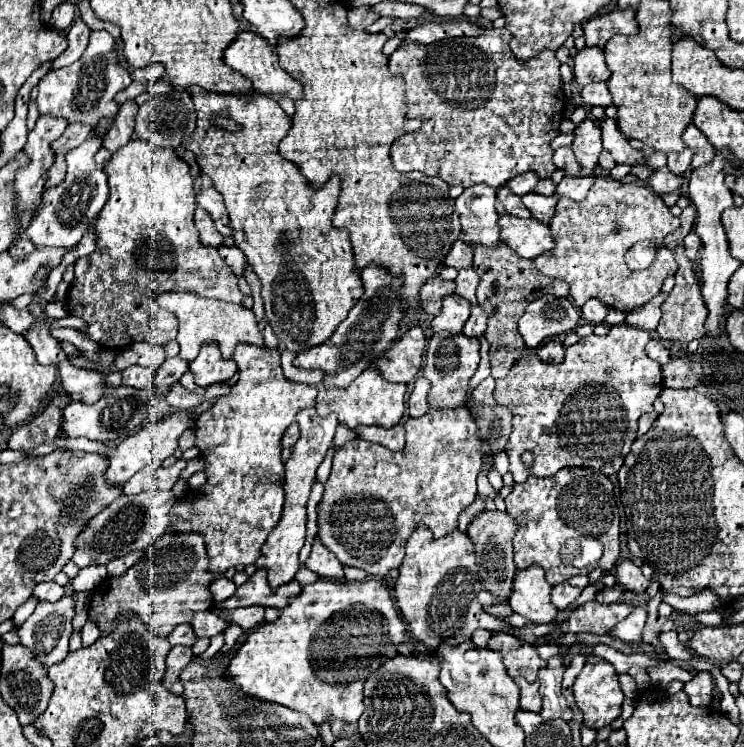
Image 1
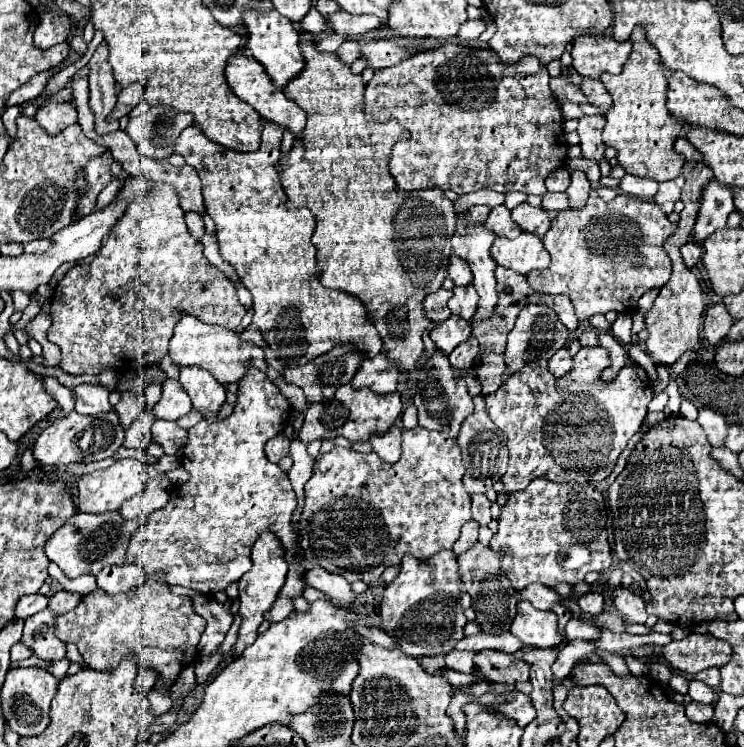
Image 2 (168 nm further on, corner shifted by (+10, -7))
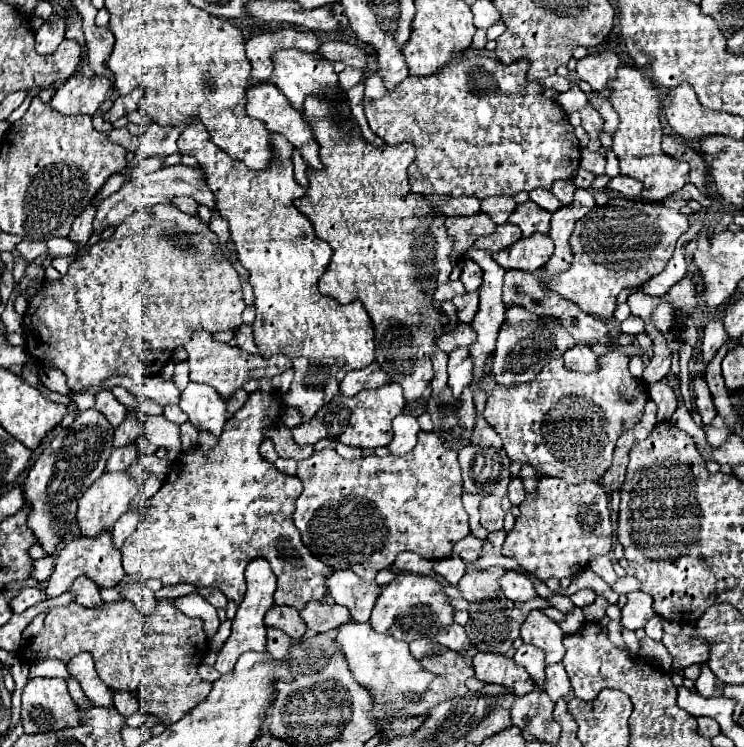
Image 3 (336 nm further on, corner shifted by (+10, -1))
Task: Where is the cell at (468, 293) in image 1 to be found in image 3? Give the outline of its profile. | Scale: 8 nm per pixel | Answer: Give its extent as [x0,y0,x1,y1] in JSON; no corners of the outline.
[454,292,478,322]

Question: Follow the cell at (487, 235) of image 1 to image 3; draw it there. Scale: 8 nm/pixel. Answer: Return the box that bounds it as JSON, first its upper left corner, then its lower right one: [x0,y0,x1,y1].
[466,246,506,380]

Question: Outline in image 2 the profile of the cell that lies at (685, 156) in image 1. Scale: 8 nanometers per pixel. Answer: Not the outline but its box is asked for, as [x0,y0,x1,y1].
[654,174,685,214]

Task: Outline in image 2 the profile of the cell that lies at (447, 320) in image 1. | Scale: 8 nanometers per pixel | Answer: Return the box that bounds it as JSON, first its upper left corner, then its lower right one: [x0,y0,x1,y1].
[430,314,470,356]

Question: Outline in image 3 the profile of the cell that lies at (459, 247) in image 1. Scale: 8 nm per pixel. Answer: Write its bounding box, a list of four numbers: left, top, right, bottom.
[460,260,482,292]

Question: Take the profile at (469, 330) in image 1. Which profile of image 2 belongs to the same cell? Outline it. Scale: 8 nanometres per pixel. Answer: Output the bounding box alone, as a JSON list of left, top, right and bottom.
[448,338,478,372]

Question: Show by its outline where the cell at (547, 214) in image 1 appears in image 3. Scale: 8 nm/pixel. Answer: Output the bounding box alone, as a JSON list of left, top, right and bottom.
[508,200,552,236]

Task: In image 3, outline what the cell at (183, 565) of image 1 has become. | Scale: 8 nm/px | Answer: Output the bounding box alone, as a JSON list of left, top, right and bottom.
[18,598,212,724]

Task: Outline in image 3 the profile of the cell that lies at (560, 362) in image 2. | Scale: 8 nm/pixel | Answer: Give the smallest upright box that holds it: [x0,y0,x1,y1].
[562,344,596,372]

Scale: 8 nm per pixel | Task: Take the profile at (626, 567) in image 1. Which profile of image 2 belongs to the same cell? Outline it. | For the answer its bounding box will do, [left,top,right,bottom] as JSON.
[614,586,648,624]

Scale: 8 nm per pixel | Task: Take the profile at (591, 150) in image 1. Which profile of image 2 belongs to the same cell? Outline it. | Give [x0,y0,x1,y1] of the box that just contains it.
[566,172,590,208]

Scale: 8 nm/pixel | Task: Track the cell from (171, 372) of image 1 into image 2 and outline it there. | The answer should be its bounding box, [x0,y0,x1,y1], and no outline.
[124,410,154,450]

